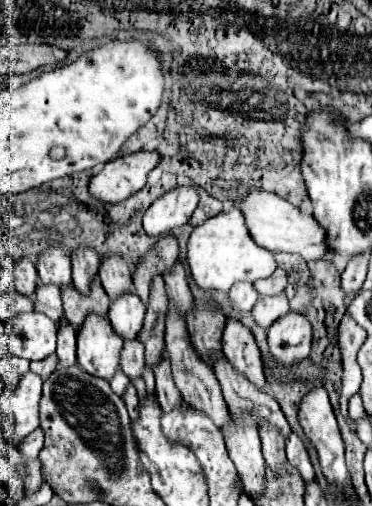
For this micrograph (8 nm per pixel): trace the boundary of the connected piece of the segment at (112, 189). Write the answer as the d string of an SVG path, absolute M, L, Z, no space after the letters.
M138 151L118 155L92 177L90 193L106 203L118 203L146 185L148 173L160 163L158 151Z

